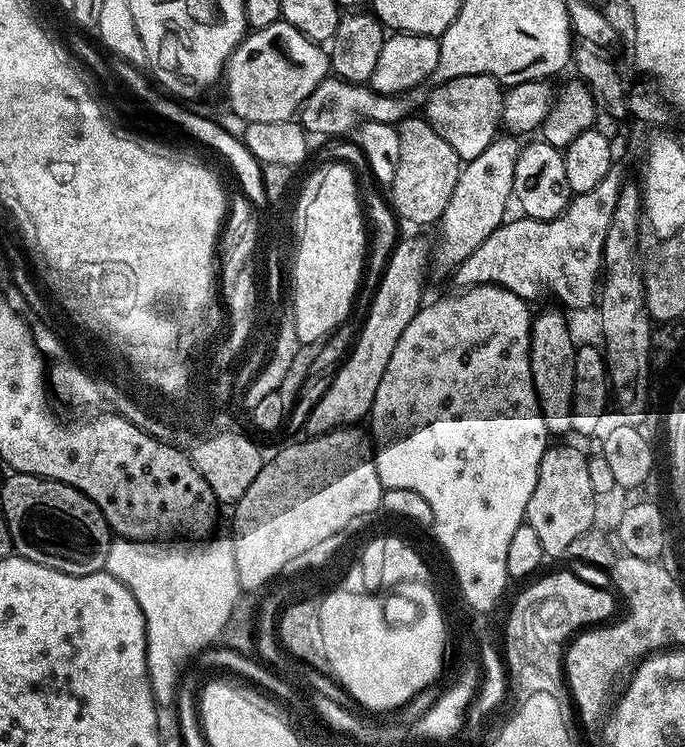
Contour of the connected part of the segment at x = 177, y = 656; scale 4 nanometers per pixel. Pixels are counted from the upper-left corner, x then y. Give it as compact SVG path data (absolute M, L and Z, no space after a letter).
M227 535L198 544L172 543L176 542L113 539L106 565L107 572L126 585L134 598L138 598L138 606L142 606L142 614L146 618L148 681L152 687L152 696L156 700L156 715L164 720L176 712L180 671L187 666L188 660L194 659L196 655L199 657L223 637L230 614L242 593L238 582L238 566L234 562L234 546Z

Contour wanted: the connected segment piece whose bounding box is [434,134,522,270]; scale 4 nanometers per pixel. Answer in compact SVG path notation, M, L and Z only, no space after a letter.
M512 134L497 135L492 144L478 154L478 158L467 161L461 167L458 186L454 186L454 194L450 194L450 202L446 202L446 210L438 221L440 237L436 244L434 240L435 267L437 264L440 268L455 270L505 223L504 211L508 208L508 200L513 199L515 162L522 147L521 141L516 140L519 139Z

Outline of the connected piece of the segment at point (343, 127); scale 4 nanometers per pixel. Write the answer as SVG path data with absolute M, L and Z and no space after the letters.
M326 78L305 101L298 113L298 120L304 123L308 132L316 136L343 137L359 130L366 122L382 122L399 126L403 120L413 115L416 104L415 95L401 94L383 96L368 84L351 84L339 78Z

